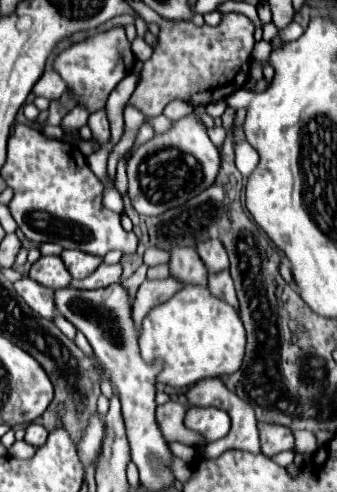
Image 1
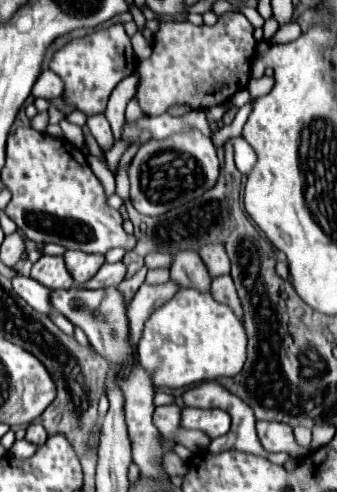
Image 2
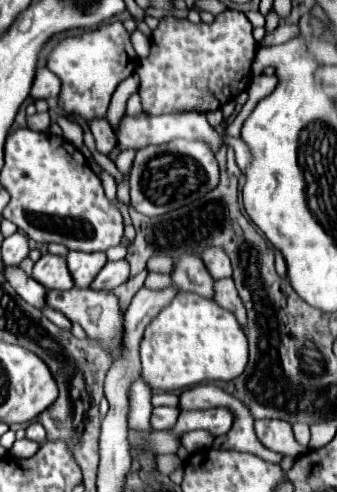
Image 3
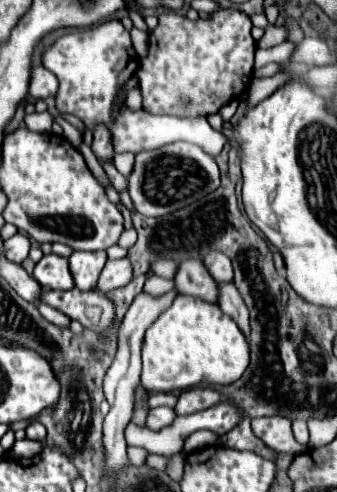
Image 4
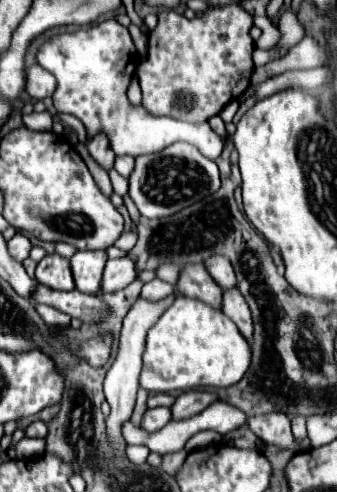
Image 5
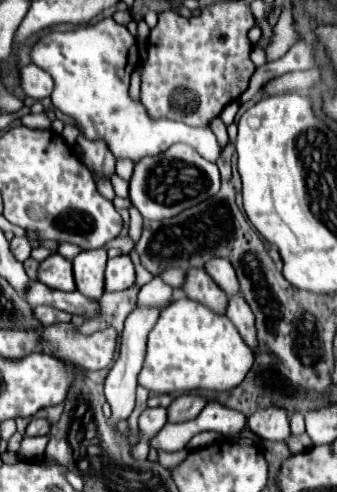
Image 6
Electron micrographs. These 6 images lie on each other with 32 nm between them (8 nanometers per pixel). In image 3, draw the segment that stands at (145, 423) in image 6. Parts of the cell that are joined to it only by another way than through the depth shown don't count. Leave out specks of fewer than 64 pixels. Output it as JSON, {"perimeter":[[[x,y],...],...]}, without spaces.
{"perimeter":[[[160,406],[160,408],[154,408],[152,412],[152,426],[156,430],[172,430],[176,420],[178,420],[178,406]]]}

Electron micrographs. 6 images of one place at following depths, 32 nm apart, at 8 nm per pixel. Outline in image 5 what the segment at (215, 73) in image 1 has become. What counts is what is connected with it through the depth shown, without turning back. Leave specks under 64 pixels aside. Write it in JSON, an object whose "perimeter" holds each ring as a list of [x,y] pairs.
{"perimeter":[[[238,4],[214,6],[194,20],[184,18],[174,10],[160,12],[158,26],[148,34],[148,56],[136,70],[142,88],[142,106],[154,116],[172,116],[180,120],[208,120],[208,116],[218,114],[230,100],[240,98],[250,86],[254,70],[254,40],[250,38],[250,28],[252,16]]]}

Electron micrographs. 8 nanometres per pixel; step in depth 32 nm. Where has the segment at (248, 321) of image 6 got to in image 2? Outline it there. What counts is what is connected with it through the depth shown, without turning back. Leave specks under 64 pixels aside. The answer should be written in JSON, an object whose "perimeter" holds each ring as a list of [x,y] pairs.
{"perimeter":[[[222,274],[222,276],[216,276],[212,278],[212,286],[210,286],[210,294],[214,296],[214,300],[220,300],[222,304],[228,304],[236,314],[238,318],[242,318],[242,308],[240,308],[240,300],[236,296],[236,290],[234,290],[234,282],[230,278],[230,274]]]}

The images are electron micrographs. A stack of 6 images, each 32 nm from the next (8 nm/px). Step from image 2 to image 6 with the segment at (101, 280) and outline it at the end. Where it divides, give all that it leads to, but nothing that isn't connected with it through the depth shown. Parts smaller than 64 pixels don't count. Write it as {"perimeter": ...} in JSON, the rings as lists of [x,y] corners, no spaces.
{"perimeter":[[[122,254],[118,258],[110,258],[106,264],[106,280],[104,280],[104,292],[116,292],[116,290],[126,290],[128,286],[134,284],[136,274],[134,274],[134,264],[128,254]]]}

